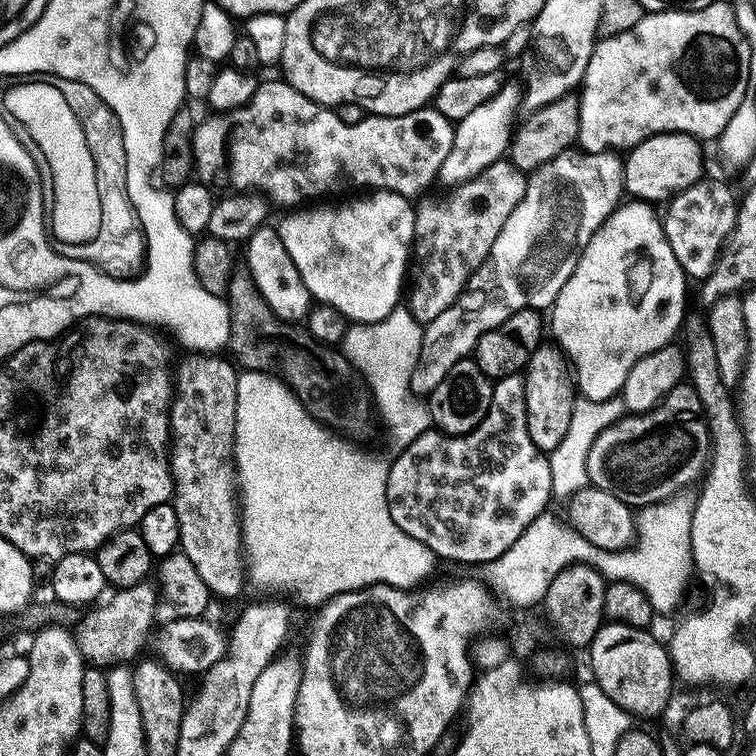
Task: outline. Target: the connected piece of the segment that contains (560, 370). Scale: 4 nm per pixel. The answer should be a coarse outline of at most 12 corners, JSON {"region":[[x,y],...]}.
{"region":[[559,347],[533,348],[522,372],[532,447],[566,438],[578,397]]}

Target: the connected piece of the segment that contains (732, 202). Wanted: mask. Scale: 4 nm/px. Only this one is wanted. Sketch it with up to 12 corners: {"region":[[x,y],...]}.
{"region":[[701,178],[667,201],[664,233],[685,277],[707,280],[737,197]]}

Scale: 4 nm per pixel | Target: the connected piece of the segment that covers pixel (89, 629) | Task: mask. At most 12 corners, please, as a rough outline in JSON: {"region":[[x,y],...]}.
{"region":[[153,587],[113,591],[74,627],[89,665],[124,666],[153,631]]}

